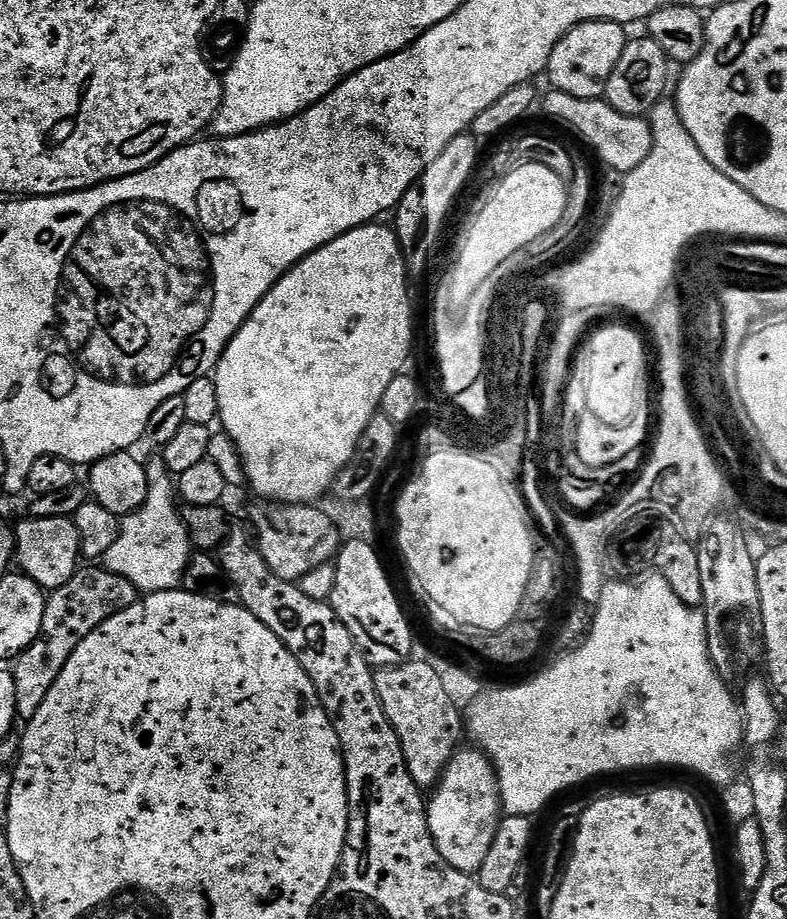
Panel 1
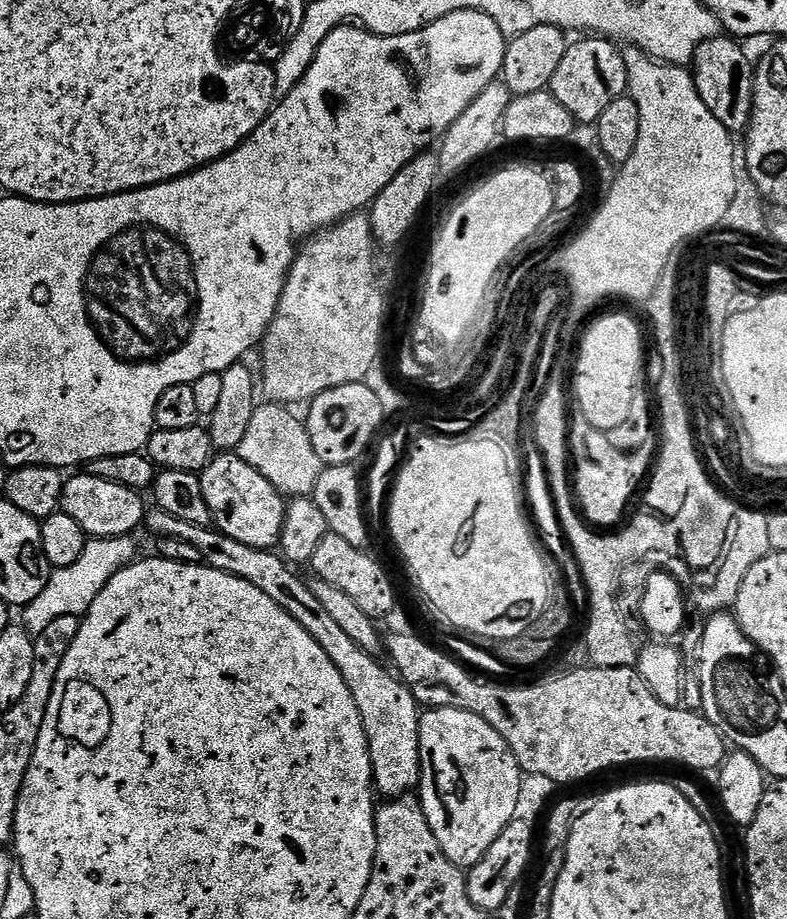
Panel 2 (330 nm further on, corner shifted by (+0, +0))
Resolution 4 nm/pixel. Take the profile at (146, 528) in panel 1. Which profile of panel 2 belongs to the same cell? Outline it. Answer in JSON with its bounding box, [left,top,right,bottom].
[23,536,137,634]

